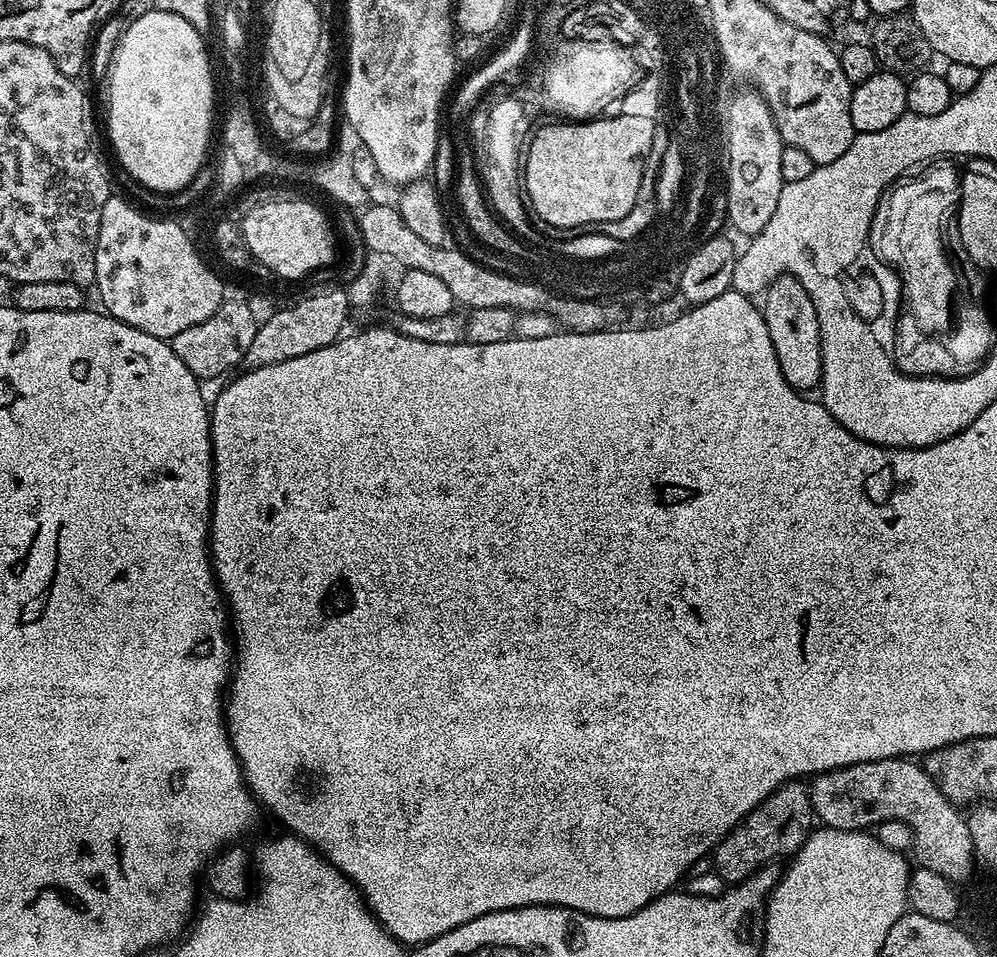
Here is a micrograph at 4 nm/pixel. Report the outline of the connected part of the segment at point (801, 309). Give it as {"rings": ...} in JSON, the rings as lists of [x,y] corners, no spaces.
{"rings":[[[781,274],[771,281],[772,284],[763,289],[762,311],[766,330],[770,330],[770,342],[776,351],[778,366],[791,388],[801,394],[811,393],[811,388],[821,383],[822,350],[820,349],[820,327],[818,314],[814,310],[814,302],[810,302],[810,294],[791,274]]]}

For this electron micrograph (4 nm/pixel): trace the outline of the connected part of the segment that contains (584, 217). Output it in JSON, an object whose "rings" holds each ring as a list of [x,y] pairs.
{"rings":[[[636,114],[611,116],[592,118],[587,122],[548,124],[545,128],[535,129],[528,145],[528,161],[522,181],[533,213],[546,218],[554,226],[566,227],[622,218],[632,209],[642,178],[644,159],[650,150],[654,124]]]}

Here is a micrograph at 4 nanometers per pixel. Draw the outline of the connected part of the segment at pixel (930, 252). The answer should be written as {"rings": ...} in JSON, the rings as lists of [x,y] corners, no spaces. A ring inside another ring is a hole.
{"rings":[[[888,190],[880,193],[868,231],[868,243],[876,255],[891,264],[903,282],[907,282],[908,296],[912,296],[912,312],[916,312],[920,328],[928,328],[928,332],[932,332],[946,326],[952,280],[962,280],[953,257],[947,256],[949,253],[943,236],[948,208],[934,196],[891,196],[890,193]]]}

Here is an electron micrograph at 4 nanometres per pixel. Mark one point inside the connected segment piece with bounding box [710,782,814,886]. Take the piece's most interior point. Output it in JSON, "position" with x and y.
{"position":[779,826]}

